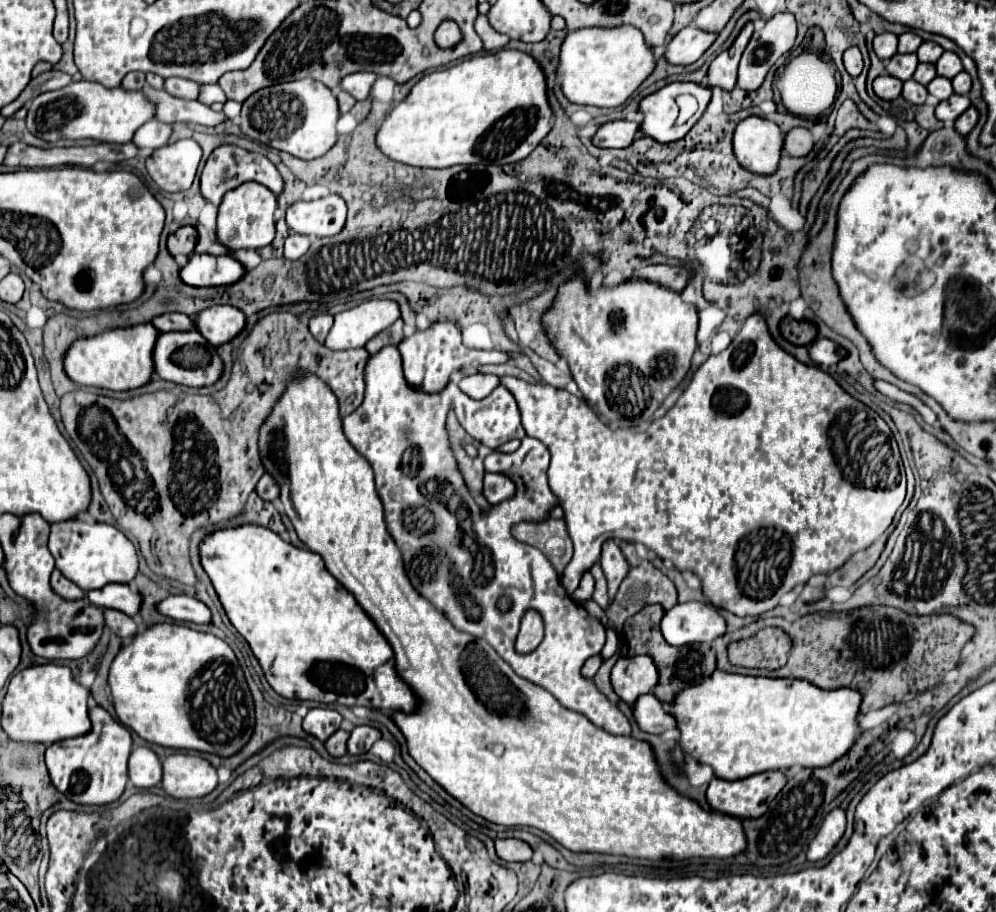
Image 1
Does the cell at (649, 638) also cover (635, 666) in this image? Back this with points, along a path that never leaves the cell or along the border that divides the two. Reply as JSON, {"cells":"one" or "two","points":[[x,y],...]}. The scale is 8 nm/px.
{"cells":"two","points":[[621,656],[649,655],[649,658],[652,658],[659,673],[658,684],[652,692]]}

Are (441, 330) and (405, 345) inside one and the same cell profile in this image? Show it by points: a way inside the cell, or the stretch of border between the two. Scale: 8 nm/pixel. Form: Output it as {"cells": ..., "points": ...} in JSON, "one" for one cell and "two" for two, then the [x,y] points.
{"cells":"one","points":[[423,338]]}

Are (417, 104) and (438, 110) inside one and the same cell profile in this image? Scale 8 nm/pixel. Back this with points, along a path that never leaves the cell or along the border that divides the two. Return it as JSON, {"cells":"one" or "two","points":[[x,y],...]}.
{"cells":"one","points":[[427,112]]}

